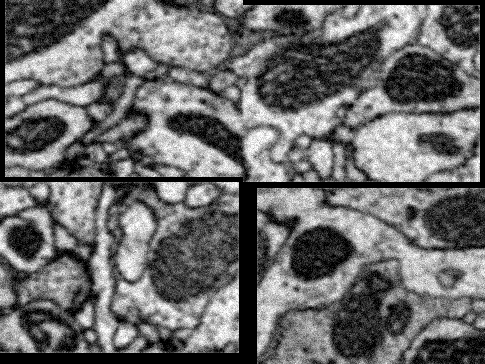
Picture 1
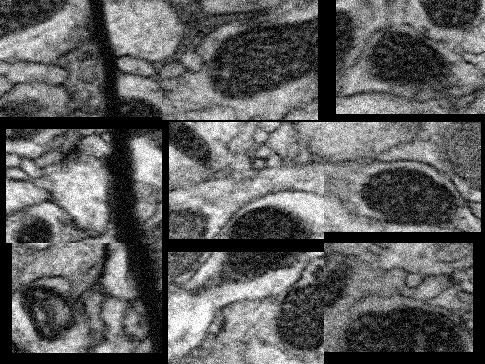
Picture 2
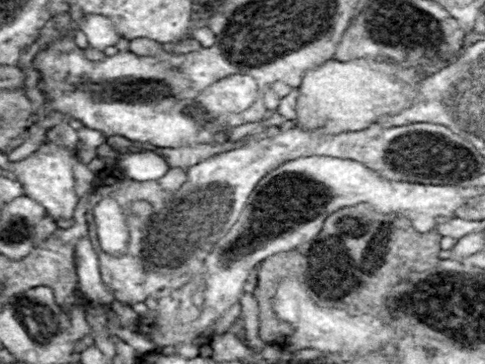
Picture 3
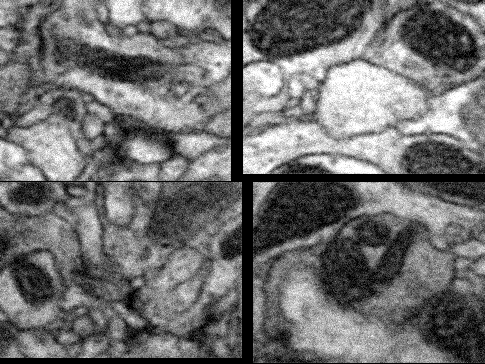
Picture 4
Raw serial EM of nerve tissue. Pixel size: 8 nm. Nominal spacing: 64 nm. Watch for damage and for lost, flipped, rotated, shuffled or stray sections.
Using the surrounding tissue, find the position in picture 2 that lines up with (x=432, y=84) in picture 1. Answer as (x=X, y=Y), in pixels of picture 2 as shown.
(x=412, y=63)

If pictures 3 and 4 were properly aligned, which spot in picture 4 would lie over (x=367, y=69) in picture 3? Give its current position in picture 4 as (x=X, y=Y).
(x=393, y=73)

